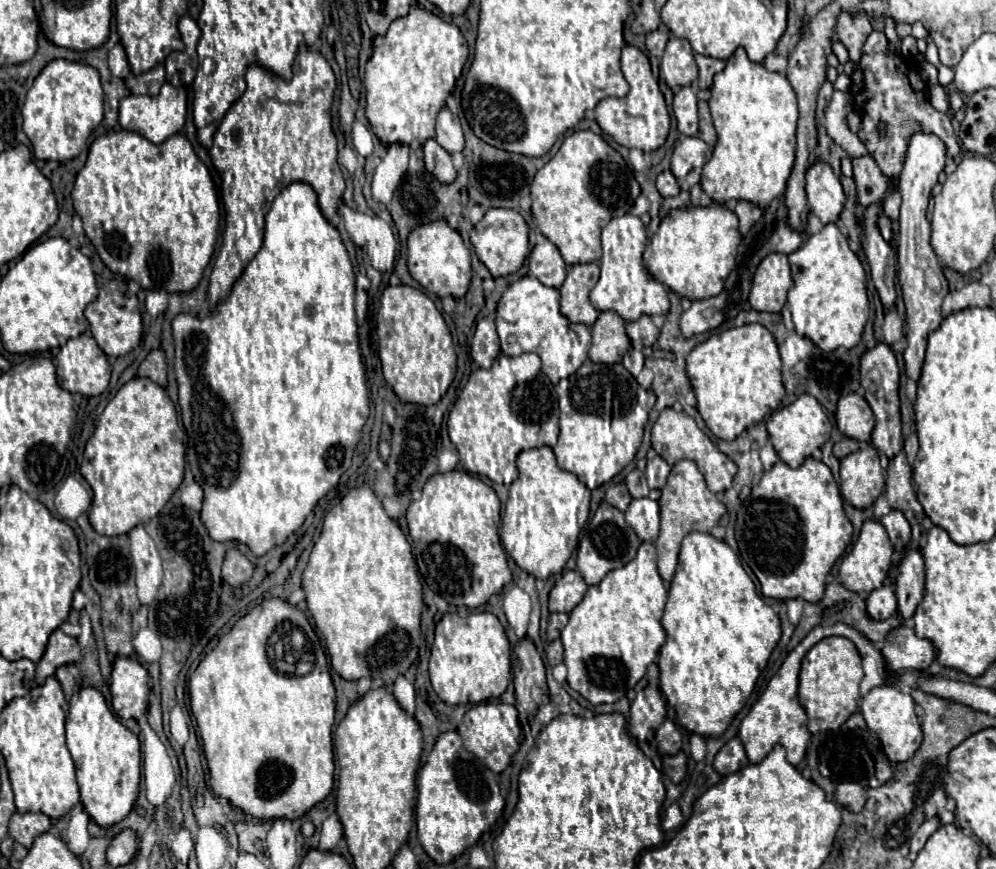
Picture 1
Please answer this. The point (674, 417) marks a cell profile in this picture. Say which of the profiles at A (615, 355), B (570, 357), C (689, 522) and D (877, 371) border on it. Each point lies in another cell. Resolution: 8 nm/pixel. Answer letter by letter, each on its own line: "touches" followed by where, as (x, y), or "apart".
A: apart
B: apart
C: touches (699, 472)
D: apart

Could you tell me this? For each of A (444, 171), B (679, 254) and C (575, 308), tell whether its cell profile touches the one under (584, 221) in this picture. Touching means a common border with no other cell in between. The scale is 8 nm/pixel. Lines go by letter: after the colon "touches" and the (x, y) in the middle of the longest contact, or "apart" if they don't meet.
A: apart
B: apart
C: touches (583, 263)

